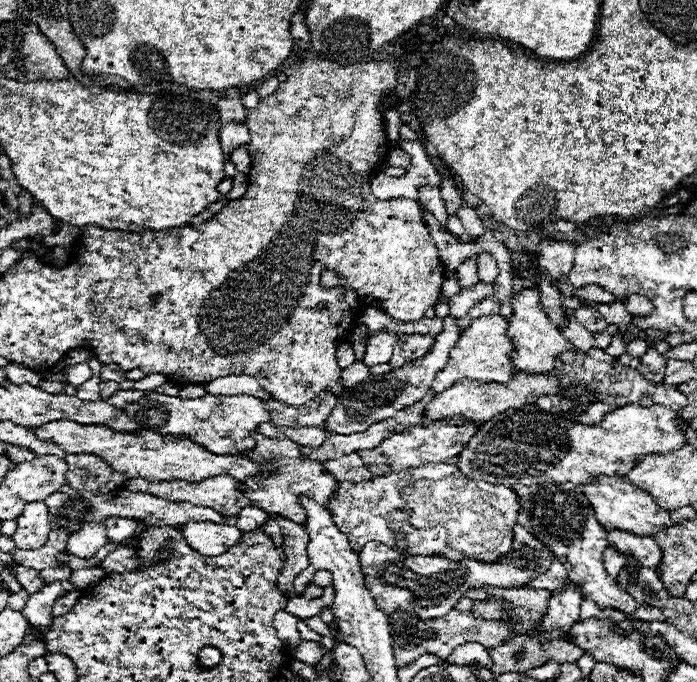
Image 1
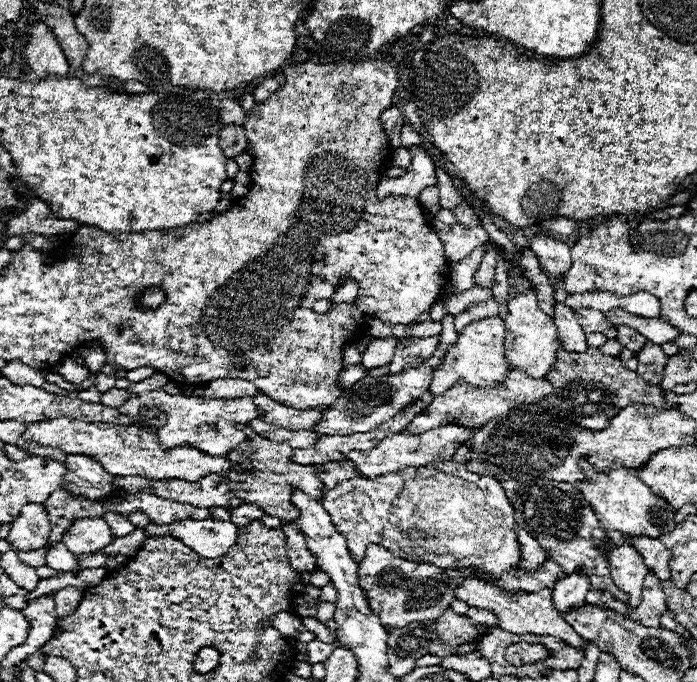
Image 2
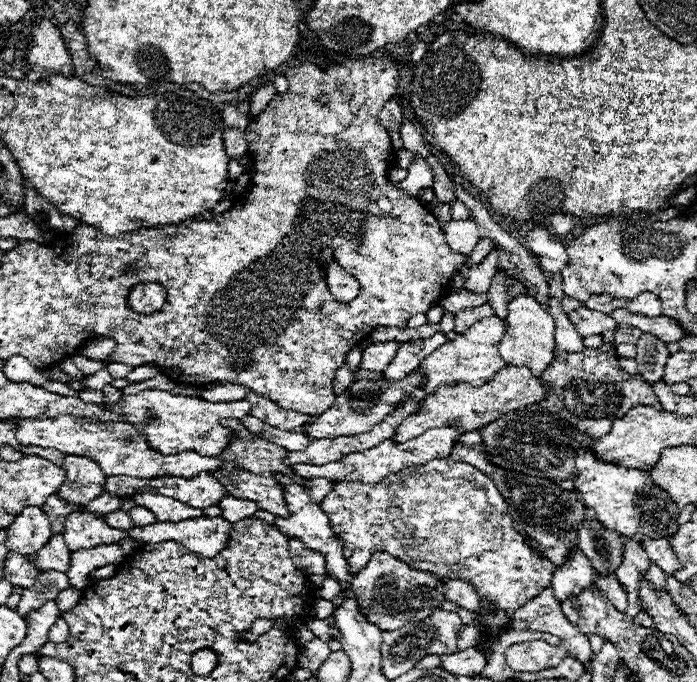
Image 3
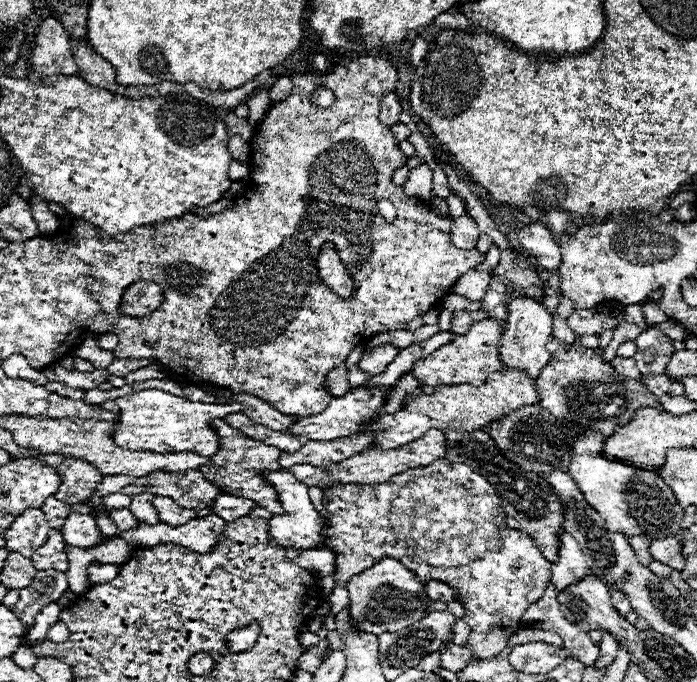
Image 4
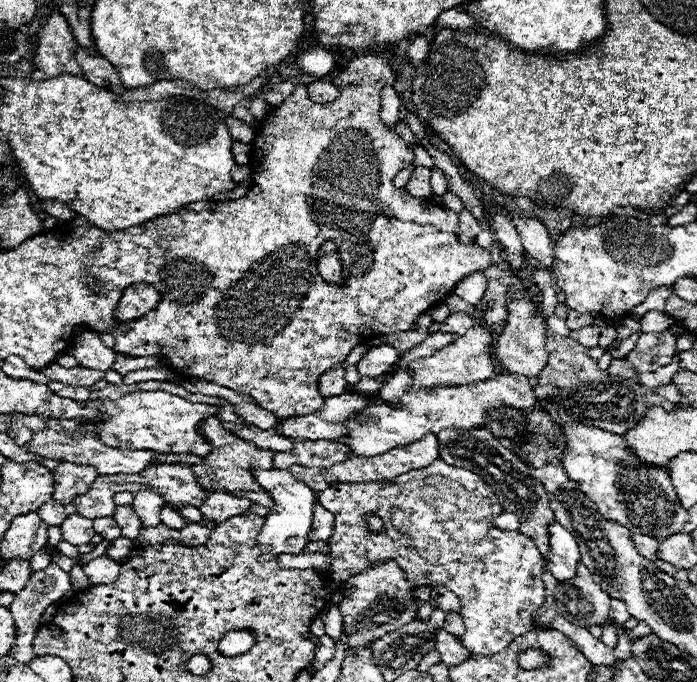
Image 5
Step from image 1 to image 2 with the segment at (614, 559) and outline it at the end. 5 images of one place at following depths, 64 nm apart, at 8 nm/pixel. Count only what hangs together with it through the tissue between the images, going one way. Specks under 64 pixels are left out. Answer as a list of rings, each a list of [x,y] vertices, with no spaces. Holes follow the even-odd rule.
[[[622,544],[608,556],[608,568],[614,584],[628,594],[628,608],[636,610],[642,600],[642,580],[648,572],[644,558],[632,544]]]

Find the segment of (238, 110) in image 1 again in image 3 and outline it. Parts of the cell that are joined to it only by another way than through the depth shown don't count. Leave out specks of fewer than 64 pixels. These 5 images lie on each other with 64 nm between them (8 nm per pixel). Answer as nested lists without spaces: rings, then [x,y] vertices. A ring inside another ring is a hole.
[[[224,106],[222,116],[224,116],[224,126],[226,126],[226,128],[236,128],[236,130],[240,130],[242,134],[246,134],[248,116],[242,114],[242,112],[238,112],[236,106]]]

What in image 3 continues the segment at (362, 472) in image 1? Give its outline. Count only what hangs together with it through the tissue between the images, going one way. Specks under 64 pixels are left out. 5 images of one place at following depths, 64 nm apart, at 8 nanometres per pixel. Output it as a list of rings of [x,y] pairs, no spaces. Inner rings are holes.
[[[312,480],[312,482],[306,486],[306,492],[308,492],[308,496],[312,496],[312,500],[314,500],[316,504],[322,504],[324,496],[332,490],[332,486],[334,486],[334,484],[328,484],[328,480]]]

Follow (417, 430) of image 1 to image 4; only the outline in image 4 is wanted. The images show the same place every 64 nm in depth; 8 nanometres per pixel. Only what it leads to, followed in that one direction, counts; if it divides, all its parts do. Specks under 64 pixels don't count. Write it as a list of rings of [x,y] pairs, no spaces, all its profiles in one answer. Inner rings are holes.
[[[428,430],[420,440],[414,440],[412,444],[404,444],[404,448],[392,448],[388,452],[374,448],[372,452],[362,452],[356,454],[348,460],[342,460],[340,464],[330,464],[328,468],[314,468],[308,464],[296,464],[292,468],[288,468],[288,472],[292,472],[300,482],[308,484],[308,486],[318,486],[322,490],[330,488],[332,484],[340,482],[340,484],[382,484],[386,480],[390,480],[394,474],[400,474],[408,468],[420,468],[420,466],[428,466],[438,458],[444,458],[446,452],[446,440],[444,440],[444,432],[442,430]]]

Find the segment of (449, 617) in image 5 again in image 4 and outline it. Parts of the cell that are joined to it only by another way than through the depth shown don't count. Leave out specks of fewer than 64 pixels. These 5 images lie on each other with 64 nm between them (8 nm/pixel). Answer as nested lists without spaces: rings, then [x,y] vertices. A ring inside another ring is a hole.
[[[456,618],[456,624],[452,626],[450,632],[452,632],[452,640],[454,640],[456,644],[466,646],[466,640],[468,640],[468,636],[470,636],[470,626],[468,626],[464,620]]]

